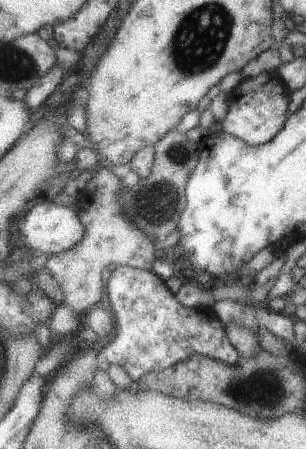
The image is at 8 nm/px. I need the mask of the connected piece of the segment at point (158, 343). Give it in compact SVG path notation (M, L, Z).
M117 266L111 273L104 304L114 314L115 335L102 342L101 358L122 365L134 382L144 374L166 369L194 354L228 365L239 360L240 355L216 314L211 309L182 305L153 269Z

